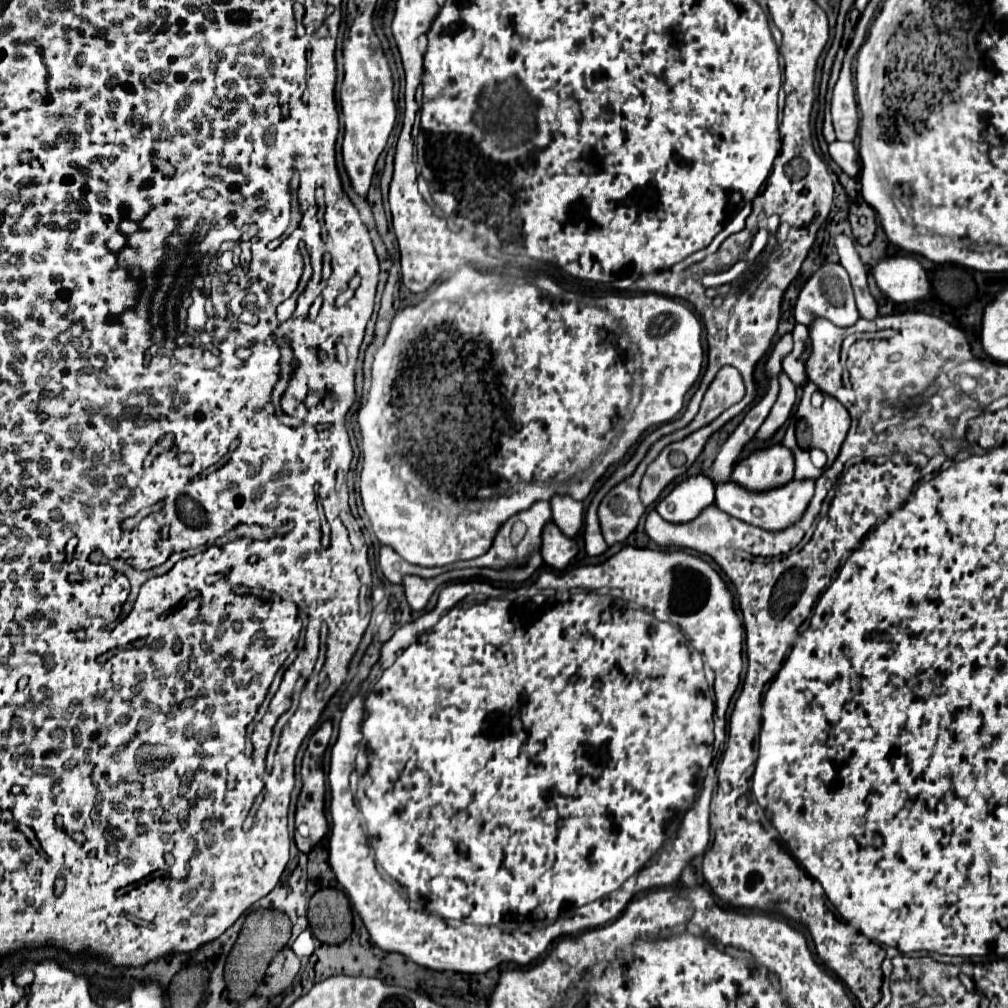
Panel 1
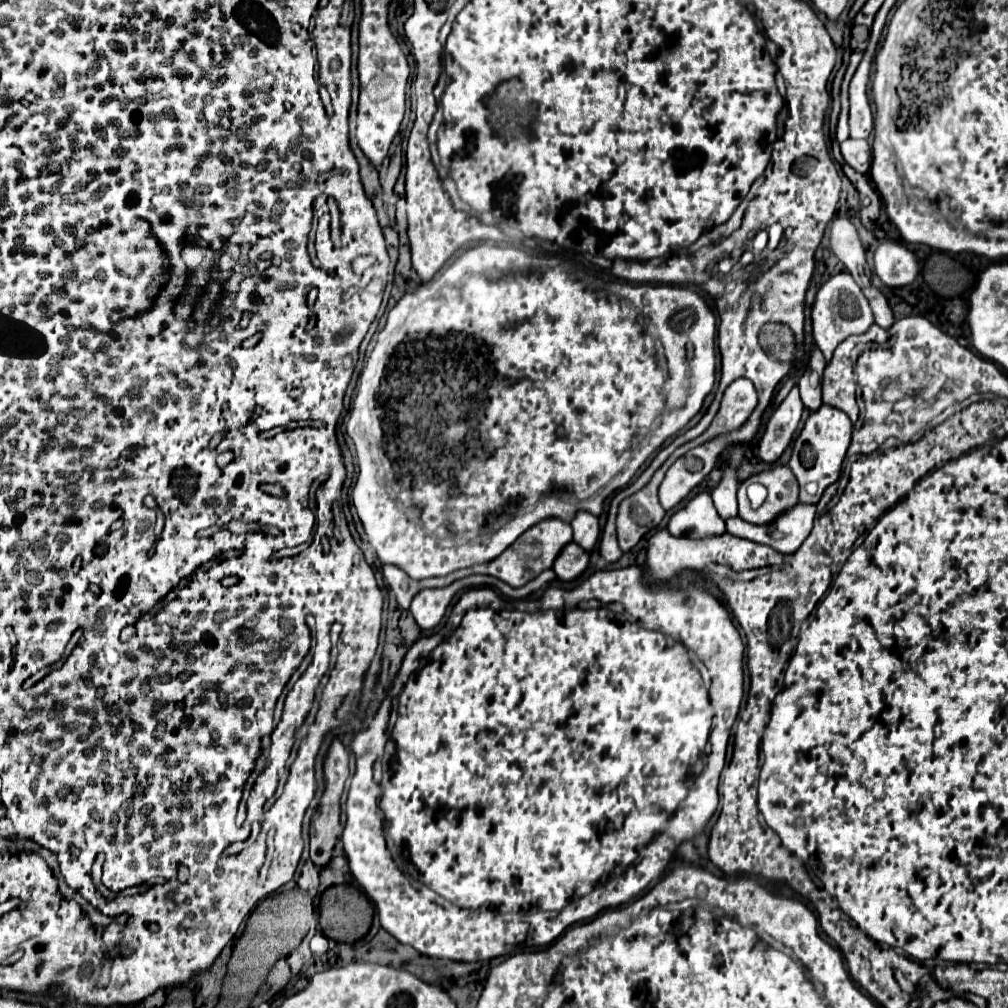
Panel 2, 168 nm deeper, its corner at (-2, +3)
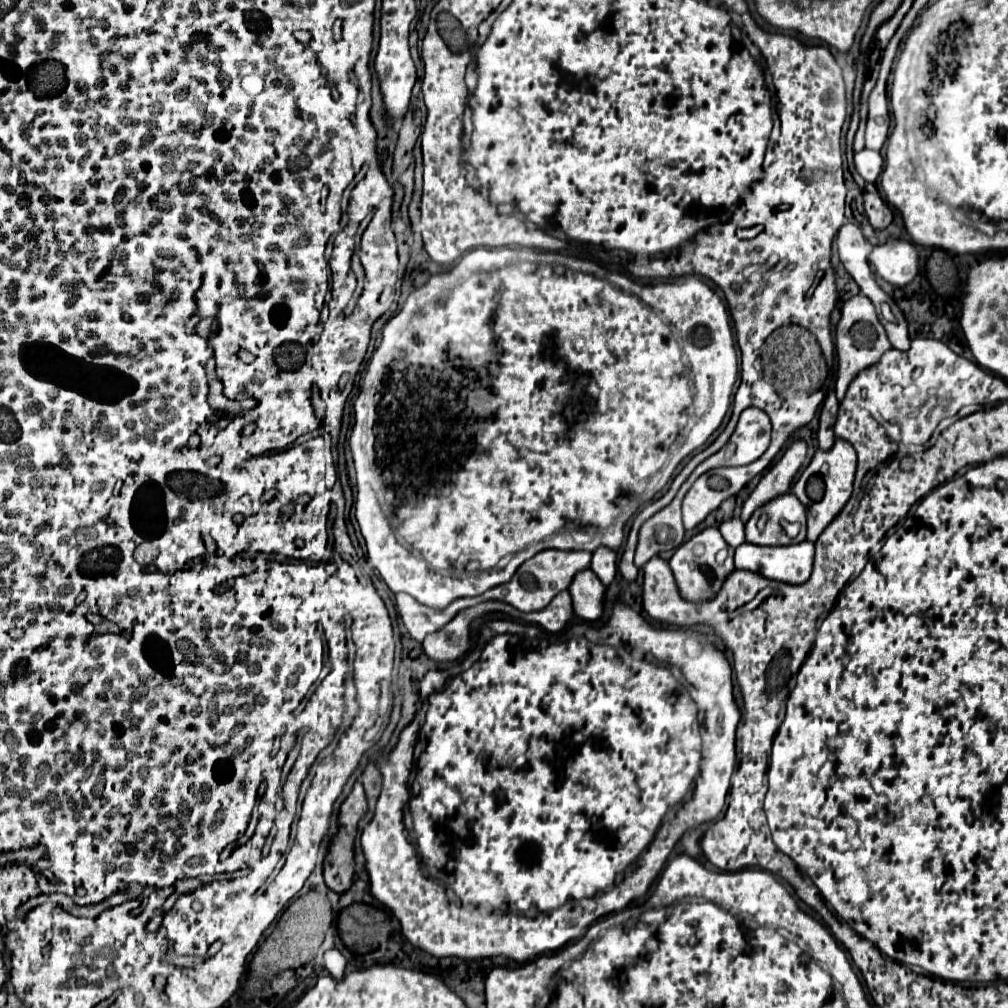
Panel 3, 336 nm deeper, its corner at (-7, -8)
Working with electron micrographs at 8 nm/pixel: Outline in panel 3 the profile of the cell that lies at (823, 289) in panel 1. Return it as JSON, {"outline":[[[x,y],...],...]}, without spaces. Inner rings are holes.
{"outline":[[[863,294],[849,298],[845,302],[845,306],[841,308],[841,320],[839,320],[837,332],[835,332],[835,352],[837,352],[837,360],[839,360],[837,380],[835,380],[837,400],[845,398],[845,390],[849,388],[849,382],[853,382],[853,378],[861,370],[875,366],[879,362],[881,354],[885,354],[885,350],[891,350],[891,344],[885,336],[885,328],[881,326],[871,300],[865,298]]]}

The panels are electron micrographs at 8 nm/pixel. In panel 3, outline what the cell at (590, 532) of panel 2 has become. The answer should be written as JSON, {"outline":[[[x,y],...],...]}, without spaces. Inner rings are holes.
{"outline":[[[607,548],[595,550],[591,570],[599,576],[599,580],[605,586],[609,586],[615,580],[615,574],[617,574],[617,554],[613,550],[607,550]]]}

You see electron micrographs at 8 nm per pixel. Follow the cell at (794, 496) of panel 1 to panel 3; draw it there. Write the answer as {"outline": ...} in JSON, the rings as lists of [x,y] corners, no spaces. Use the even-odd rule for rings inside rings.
{"outline":[[[805,540],[793,546],[769,548],[769,546],[751,546],[745,542],[735,550],[735,568],[757,572],[769,580],[777,580],[785,584],[805,584],[813,570],[813,544]]]}

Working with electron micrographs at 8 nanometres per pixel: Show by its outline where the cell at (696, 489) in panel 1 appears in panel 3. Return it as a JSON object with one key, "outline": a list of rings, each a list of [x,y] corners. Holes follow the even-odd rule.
{"outline":[[[707,528],[699,534],[695,534],[691,540],[687,540],[683,546],[679,546],[675,550],[673,558],[669,560],[669,566],[675,576],[681,598],[687,602],[693,602],[693,604],[703,604],[703,602],[709,602],[717,596],[725,578],[735,570],[733,548],[721,538],[721,532],[717,528]],[[719,554],[723,554],[725,558]],[[705,566],[709,568],[709,572],[703,572]]]}

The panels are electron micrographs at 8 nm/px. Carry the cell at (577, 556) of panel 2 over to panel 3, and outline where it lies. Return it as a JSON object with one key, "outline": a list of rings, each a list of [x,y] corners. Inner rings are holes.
{"outline":[[[591,570],[579,572],[569,588],[575,614],[587,622],[597,622],[603,616],[605,590],[607,588]]]}

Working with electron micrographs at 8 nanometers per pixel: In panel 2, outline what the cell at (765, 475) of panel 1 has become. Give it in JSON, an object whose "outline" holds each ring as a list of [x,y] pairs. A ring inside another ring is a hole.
{"outline":[[[774,465],[770,471],[760,471],[742,481],[738,487],[738,509],[740,509],[738,515],[750,523],[770,523],[784,509],[796,505],[796,501],[798,501],[798,483],[788,465]],[[750,483],[762,483],[768,489],[768,497],[758,509],[752,509],[750,499],[746,495],[746,487]]]}

